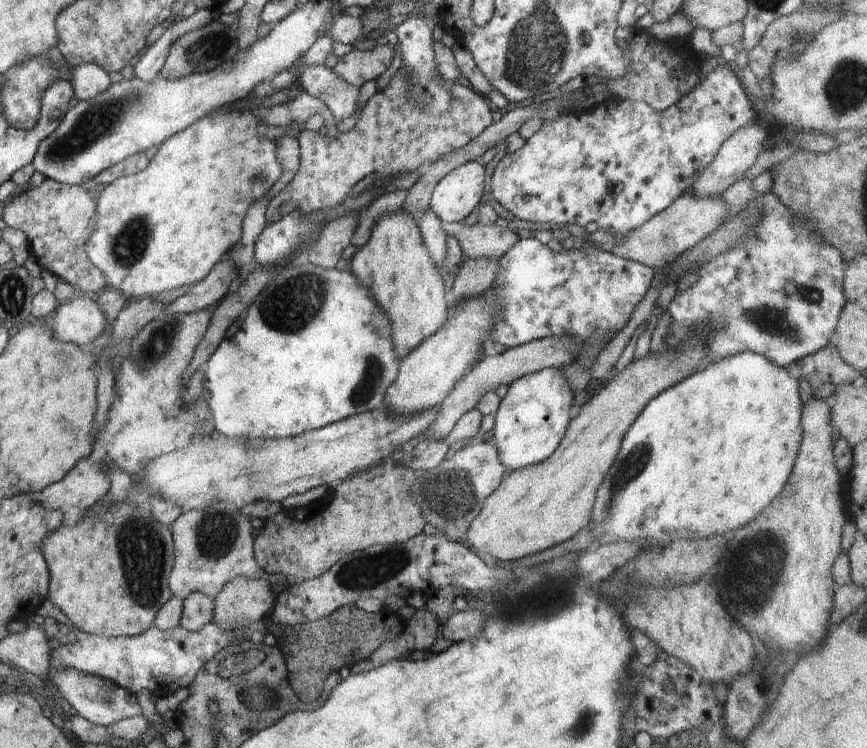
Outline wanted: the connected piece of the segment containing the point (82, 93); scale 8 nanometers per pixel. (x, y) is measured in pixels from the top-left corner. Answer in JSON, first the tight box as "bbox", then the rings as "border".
{"bbox":[70,63,113,101],"border":[[[93,63],[73,68],[73,72],[70,84],[76,90],[76,98],[80,101],[95,98],[98,94],[106,92],[113,84],[104,68]]]}

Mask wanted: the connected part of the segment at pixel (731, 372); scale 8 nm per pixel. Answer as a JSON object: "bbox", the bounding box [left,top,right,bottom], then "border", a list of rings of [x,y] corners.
{"bbox":[591,352,803,544],"border":[[[742,352],[727,356],[720,360],[704,363],[703,366],[691,374],[687,379],[680,381],[673,387],[655,396],[632,423],[624,435],[620,450],[615,461],[608,469],[592,507],[591,524],[592,534],[598,542],[608,540],[638,540],[638,538],[654,538],[660,544],[675,541],[676,538],[702,538],[714,534],[726,534],[734,528],[740,528],[754,520],[766,506],[782,492],[788,477],[792,472],[802,442],[803,430],[801,427],[801,412],[803,411],[798,381],[786,371],[785,367],[778,366],[760,354]]]}

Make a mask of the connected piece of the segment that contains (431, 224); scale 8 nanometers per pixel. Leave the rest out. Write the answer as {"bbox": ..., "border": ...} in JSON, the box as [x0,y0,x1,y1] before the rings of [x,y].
{"bbox":[418,209,447,270],"border":[[[430,209],[418,221],[418,228],[420,236],[422,236],[422,244],[428,250],[428,254],[432,256],[432,262],[436,264],[436,268],[439,270],[446,257],[447,234],[442,229],[442,221]]]}

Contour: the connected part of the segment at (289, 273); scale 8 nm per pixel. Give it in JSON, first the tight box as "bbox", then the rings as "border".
{"bbox":[200,260,399,439],"border":[[[307,260],[298,262],[298,264],[290,264],[282,269],[273,280],[270,280],[262,292],[255,297],[246,314],[246,318],[242,321],[241,328],[236,332],[234,338],[224,338],[216,348],[216,352],[210,356],[210,360],[204,366],[204,380],[202,388],[202,396],[200,403],[208,406],[212,420],[214,423],[215,433],[219,436],[229,438],[274,438],[282,439],[294,437],[298,434],[310,430],[317,430],[340,422],[350,416],[358,415],[368,411],[373,411],[382,407],[385,394],[390,385],[395,381],[398,369],[399,359],[394,354],[392,344],[392,330],[390,328],[390,320],[386,316],[386,312],[376,304],[376,300],[372,298],[370,290],[366,290],[352,271],[340,271],[337,268],[326,270],[324,268],[310,264]]]}

